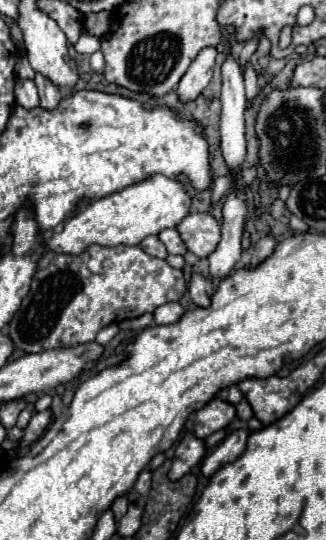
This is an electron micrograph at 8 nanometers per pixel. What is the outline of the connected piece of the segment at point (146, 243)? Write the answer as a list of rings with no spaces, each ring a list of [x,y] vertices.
[[[150,235],[150,237],[146,237],[142,243],[140,243],[140,247],[148,253],[148,255],[152,255],[152,257],[158,257],[158,259],[166,259],[166,247],[158,241],[158,237],[154,237],[154,235]]]

